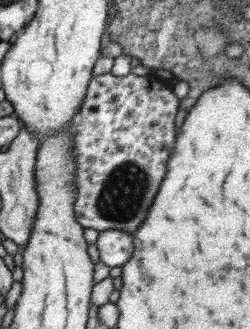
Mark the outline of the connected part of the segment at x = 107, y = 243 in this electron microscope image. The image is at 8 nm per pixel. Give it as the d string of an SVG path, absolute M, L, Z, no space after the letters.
M104 230L97 239L97 249L100 261L109 269L122 267L130 258L133 251L133 232L125 230Z

